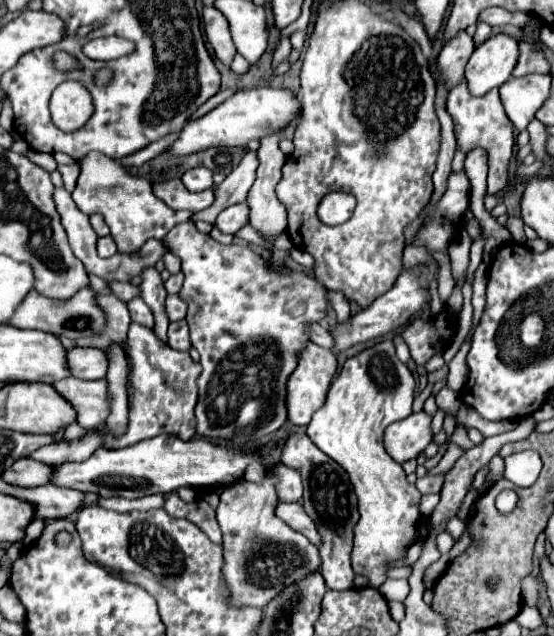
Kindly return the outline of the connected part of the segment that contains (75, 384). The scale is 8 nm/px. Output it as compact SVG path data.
M73 377L59 379L53 383L55 391L67 399L77 417L75 423L87 429L95 429L97 425L105 423L109 415L109 405L107 405L107 381L81 381Z

